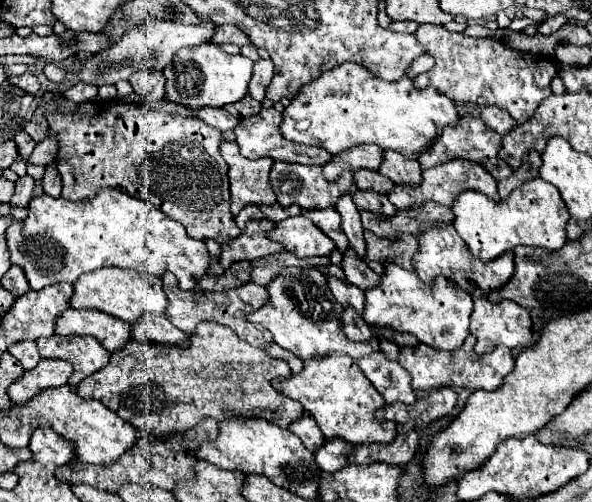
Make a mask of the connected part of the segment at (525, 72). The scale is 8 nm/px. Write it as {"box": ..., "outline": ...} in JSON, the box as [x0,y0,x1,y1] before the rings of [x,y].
{"box":[414,24,556,124],"outline":[[[422,24],[416,38],[422,42],[422,46],[426,46],[428,54],[436,58],[436,66],[430,72],[414,78],[414,86],[418,88],[432,86],[454,102],[474,102],[478,106],[504,108],[510,112],[516,124],[528,122],[536,106],[552,94],[550,80],[556,76],[556,62],[548,56],[516,52],[494,38],[470,38],[430,24]]]}

